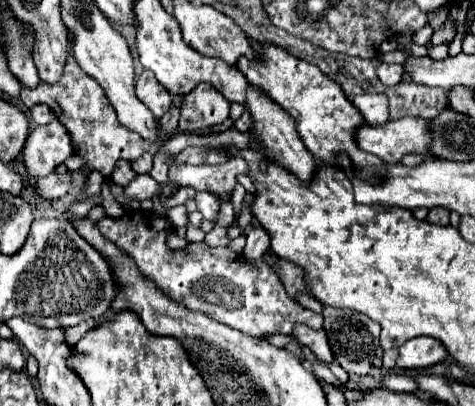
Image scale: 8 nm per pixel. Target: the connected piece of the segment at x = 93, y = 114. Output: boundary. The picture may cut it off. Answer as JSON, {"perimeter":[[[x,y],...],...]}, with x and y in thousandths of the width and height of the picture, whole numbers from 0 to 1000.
{"perimeter":[[[143,76],[143,145],[139,145],[131,190],[114,209],[101,209],[101,204],[88,204],[88,200],[72,219],[46,209],[42,244],[51,249],[51,259],[59,268],[93,249],[118,278],[126,303],[143,318],[143,328],[152,337],[156,372],[168,387],[181,392],[185,411],[177,421],[189,426],[194,416],[202,416],[219,436],[232,436],[232,426],[236,426],[236,416],[240,416],[248,392],[286,397],[303,377],[303,342],[291,328],[282,328],[282,323],[265,318],[261,308],[253,308],[240,264],[223,244],[219,219],[194,190],[185,190],[185,180],[177,180],[168,170],[168,160],[160,155],[156,135],[152,135],[156,101],[152,101],[147,86],[152,81]]]}

